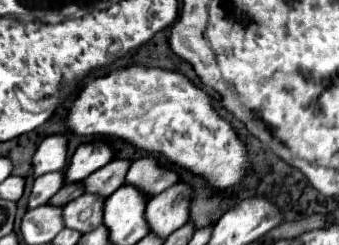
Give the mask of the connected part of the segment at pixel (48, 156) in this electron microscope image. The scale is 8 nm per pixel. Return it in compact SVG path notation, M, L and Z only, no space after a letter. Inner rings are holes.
M49 135L41 141L37 153L33 155L33 173L35 177L51 171L65 169L67 161L67 137L65 135Z

